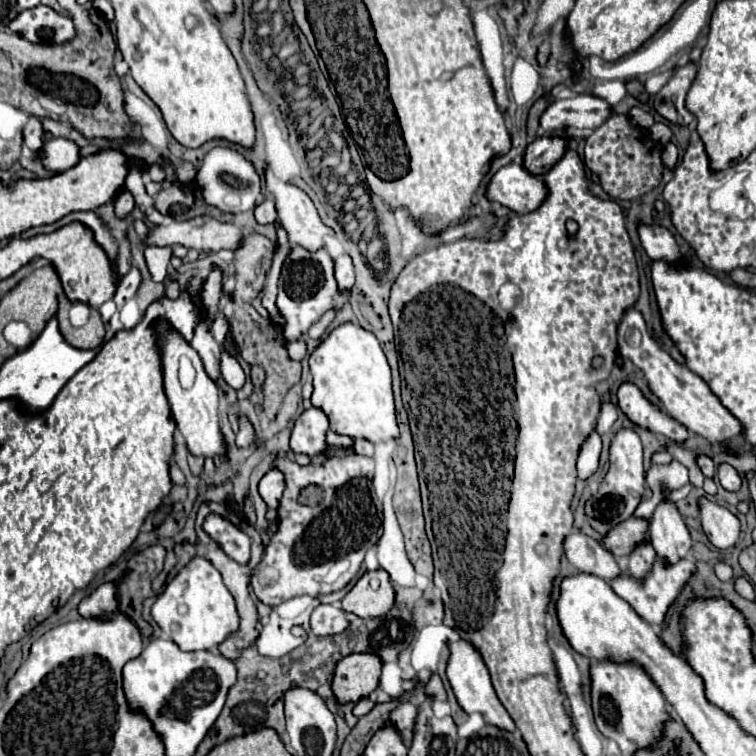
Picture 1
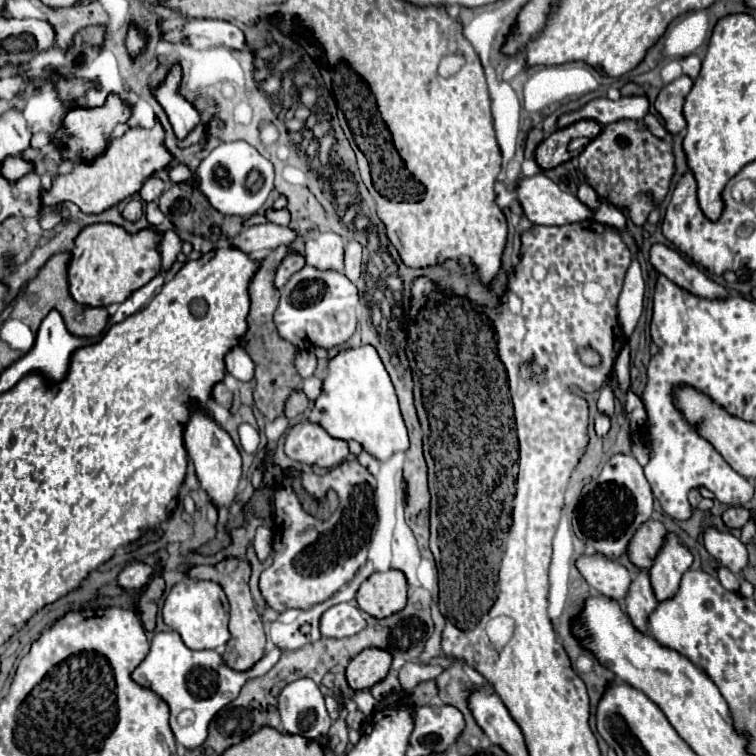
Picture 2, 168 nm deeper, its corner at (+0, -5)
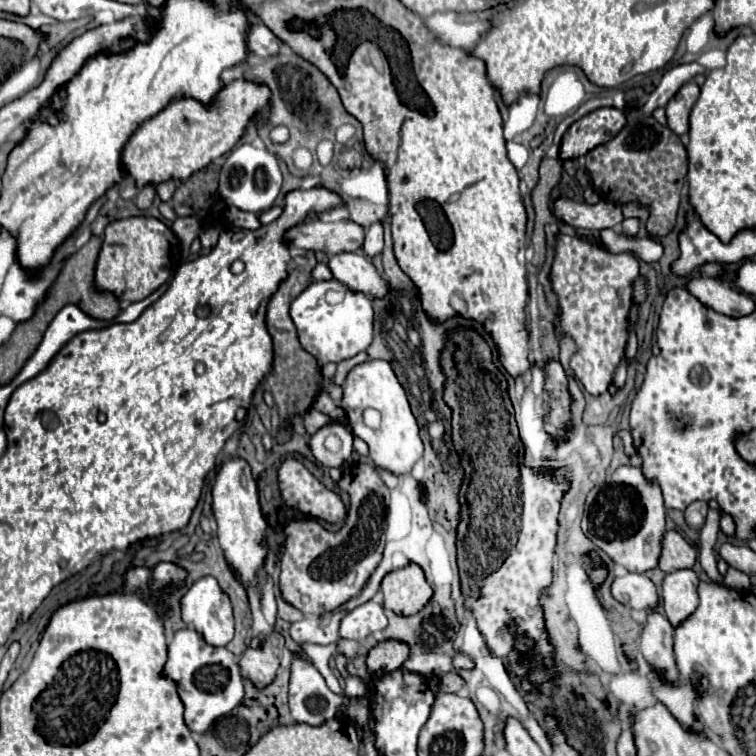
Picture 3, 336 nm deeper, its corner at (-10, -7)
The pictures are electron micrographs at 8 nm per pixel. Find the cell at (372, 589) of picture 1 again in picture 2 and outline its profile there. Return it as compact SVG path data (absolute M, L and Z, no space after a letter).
M388 569L384 573L374 573L366 579L356 595L358 607L372 617L384 619L404 609L406 605L406 577L398 569Z

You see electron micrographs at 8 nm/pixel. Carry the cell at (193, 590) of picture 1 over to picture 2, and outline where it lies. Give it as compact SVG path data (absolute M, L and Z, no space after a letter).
M186 577L180 583L176 583L164 601L162 617L166 625L170 625L176 633L180 633L182 641L190 649L216 649L226 645L230 639L228 599L222 587L214 581Z

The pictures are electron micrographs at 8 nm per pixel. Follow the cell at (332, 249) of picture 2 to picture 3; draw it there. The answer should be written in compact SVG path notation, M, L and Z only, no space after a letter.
M358 251L332 255L328 259L328 267L332 275L348 289L362 291L372 297L384 297L388 291L388 283L376 273L372 261Z

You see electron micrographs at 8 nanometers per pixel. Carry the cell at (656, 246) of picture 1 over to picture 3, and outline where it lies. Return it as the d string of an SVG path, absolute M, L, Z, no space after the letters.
M704 275L692 277L686 287L696 299L704 301L704 305L708 305L710 309L716 309L718 313L724 313L730 317L742 317L754 311L754 301L750 299L750 295L732 289L718 279L704 277Z

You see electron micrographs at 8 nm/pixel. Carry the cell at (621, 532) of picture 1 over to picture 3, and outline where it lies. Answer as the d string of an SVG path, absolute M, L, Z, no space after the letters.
M666 531L662 537L662 555L658 567L664 573L672 573L676 569L688 569L696 561L696 551L678 531Z

